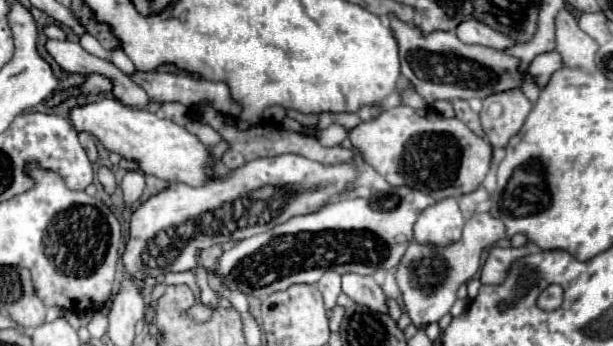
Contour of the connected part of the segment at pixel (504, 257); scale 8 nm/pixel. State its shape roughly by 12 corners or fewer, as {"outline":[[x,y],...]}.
{"outline":[[493,247],[481,269],[481,283],[501,285],[513,261],[527,247]]}

